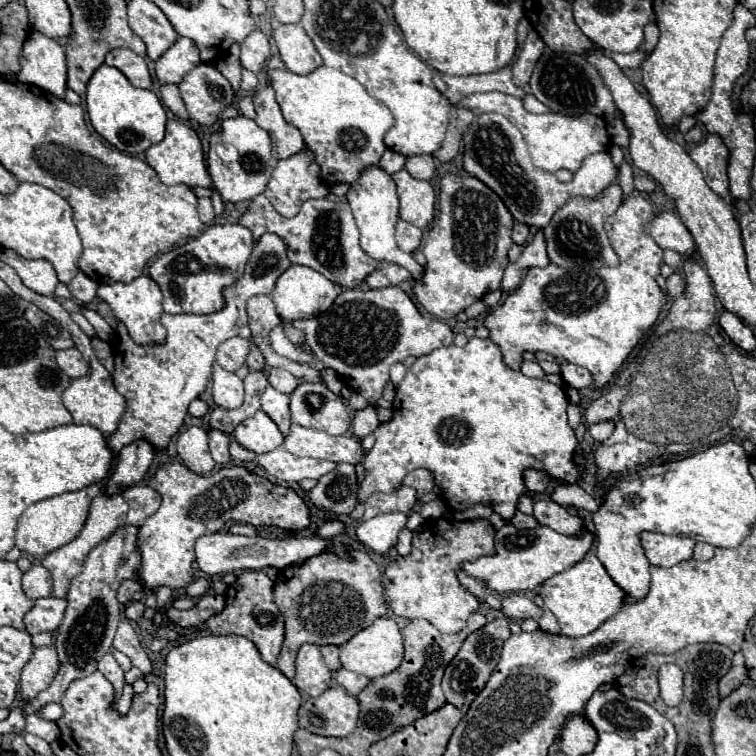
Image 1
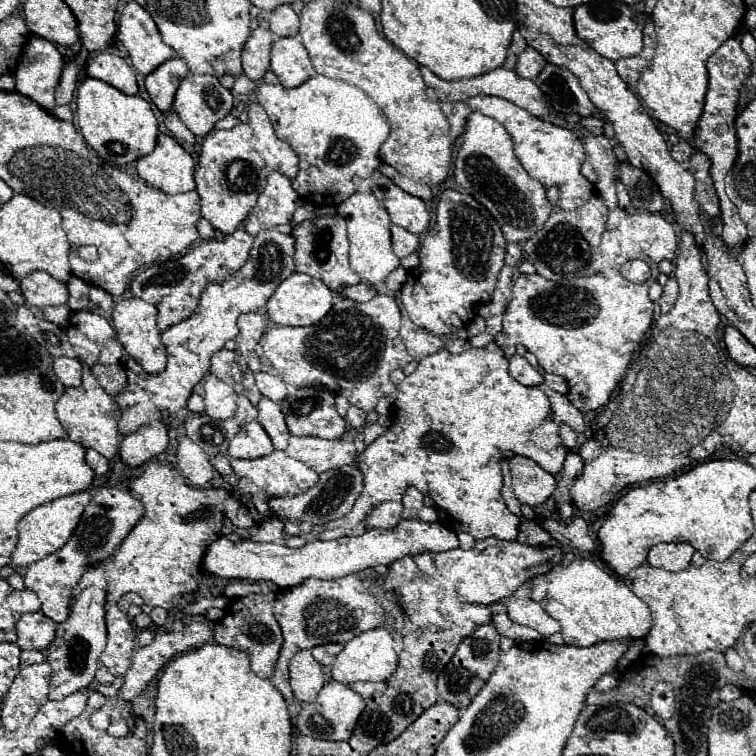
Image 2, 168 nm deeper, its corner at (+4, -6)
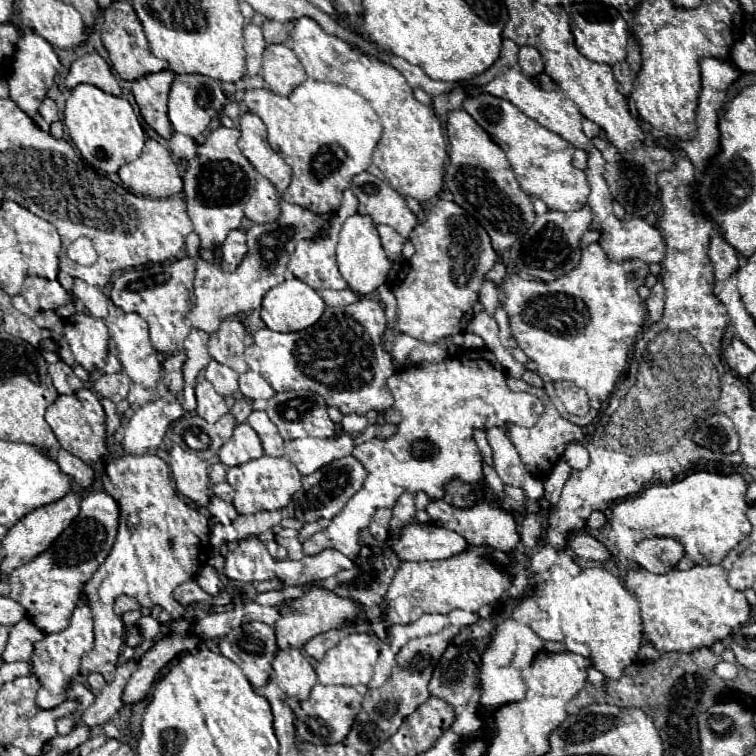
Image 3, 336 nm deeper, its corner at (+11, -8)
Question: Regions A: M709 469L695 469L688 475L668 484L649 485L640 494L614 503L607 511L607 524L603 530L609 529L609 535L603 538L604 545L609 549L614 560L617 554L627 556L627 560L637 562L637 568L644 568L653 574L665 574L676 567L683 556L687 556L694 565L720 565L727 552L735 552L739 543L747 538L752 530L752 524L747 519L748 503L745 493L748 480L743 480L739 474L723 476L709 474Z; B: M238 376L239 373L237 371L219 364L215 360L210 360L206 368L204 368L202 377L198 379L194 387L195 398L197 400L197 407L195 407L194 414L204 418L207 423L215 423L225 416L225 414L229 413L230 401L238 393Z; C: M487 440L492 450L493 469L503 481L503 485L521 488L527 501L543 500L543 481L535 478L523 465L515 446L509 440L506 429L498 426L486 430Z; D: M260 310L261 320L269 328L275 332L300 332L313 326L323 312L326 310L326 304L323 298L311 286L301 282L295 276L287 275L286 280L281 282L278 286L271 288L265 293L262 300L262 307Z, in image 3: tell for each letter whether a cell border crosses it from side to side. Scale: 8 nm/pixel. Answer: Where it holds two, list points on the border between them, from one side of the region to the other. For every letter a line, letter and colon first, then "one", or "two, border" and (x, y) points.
A: two, border (686, 554), (680, 543), (672, 537), (644, 537), (632, 549), (631, 560)
B: two, border (202, 377), (218, 393), (230, 400)
C: one
D: one

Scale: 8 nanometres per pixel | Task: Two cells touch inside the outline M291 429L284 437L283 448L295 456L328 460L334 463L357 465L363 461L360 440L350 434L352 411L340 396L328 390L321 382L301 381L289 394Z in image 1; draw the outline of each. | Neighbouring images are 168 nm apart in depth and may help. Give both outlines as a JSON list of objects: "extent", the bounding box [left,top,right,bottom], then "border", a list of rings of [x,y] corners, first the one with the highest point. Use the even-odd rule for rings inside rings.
[{"extent":[289,381,352,434],"border":[[[301,381],[289,394],[291,421],[328,434],[350,434],[352,411],[321,382]]]},{"extent":[283,423,363,465],"border":[[[291,423],[283,448],[295,456],[357,465],[363,461],[360,440],[352,434],[333,435]]]}]

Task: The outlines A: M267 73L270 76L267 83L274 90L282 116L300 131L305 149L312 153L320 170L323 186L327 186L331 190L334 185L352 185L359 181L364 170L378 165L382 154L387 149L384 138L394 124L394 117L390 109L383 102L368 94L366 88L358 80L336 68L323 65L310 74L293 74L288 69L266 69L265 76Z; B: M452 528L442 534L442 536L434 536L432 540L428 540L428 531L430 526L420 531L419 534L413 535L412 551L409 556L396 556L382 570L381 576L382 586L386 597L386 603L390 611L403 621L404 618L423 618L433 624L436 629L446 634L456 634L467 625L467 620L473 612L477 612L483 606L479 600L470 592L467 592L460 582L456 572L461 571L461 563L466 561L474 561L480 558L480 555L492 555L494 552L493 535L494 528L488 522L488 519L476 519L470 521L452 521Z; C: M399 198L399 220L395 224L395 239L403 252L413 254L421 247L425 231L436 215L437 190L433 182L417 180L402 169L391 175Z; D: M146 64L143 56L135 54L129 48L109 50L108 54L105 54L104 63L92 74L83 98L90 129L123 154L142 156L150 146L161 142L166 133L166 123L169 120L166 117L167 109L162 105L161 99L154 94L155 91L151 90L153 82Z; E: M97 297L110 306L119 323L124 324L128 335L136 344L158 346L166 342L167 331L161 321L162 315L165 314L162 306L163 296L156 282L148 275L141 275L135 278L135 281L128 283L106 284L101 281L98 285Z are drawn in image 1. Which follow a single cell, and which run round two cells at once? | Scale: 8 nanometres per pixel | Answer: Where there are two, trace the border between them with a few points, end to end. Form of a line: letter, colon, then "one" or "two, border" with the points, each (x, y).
A: one
B: one
C: two, border (399, 219), (408, 221), (424, 231)
D: two, border (103, 64), (115, 67), (136, 87), (150, 89)
E: one

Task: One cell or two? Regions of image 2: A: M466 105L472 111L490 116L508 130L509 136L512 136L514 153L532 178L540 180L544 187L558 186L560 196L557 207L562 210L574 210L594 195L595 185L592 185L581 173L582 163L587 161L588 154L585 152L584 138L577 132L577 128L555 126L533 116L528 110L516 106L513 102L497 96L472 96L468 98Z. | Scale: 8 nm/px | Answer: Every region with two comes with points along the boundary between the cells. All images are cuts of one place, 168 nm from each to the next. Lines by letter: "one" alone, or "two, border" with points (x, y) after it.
A: one

